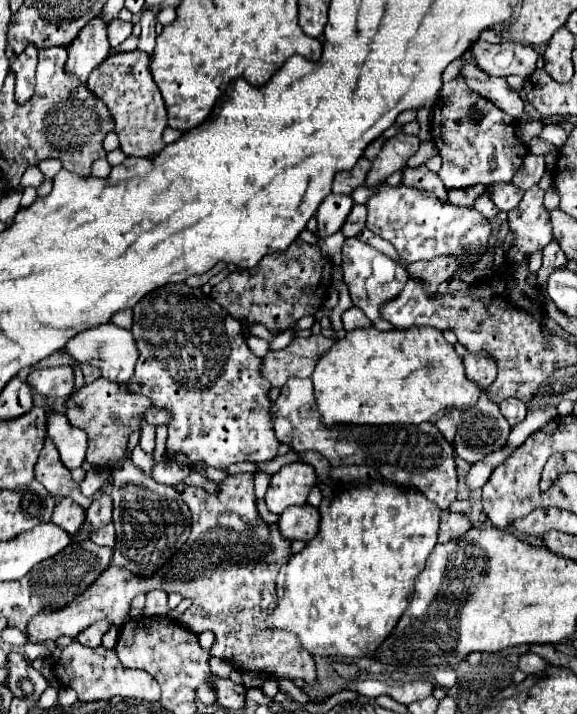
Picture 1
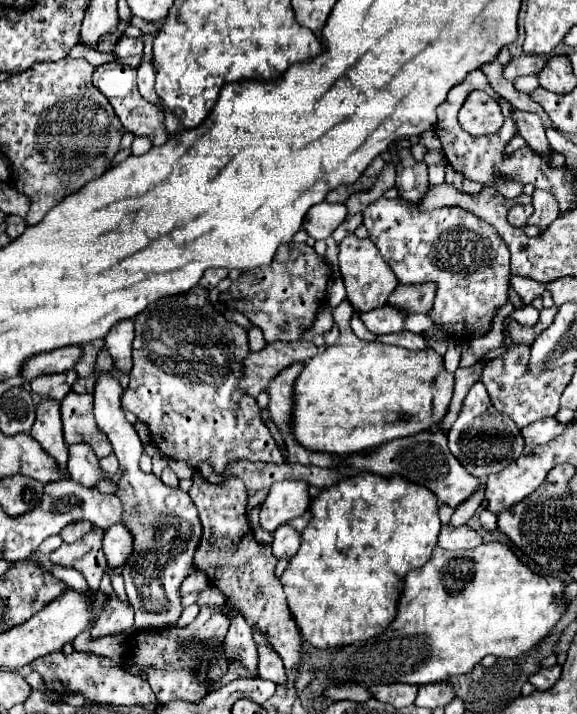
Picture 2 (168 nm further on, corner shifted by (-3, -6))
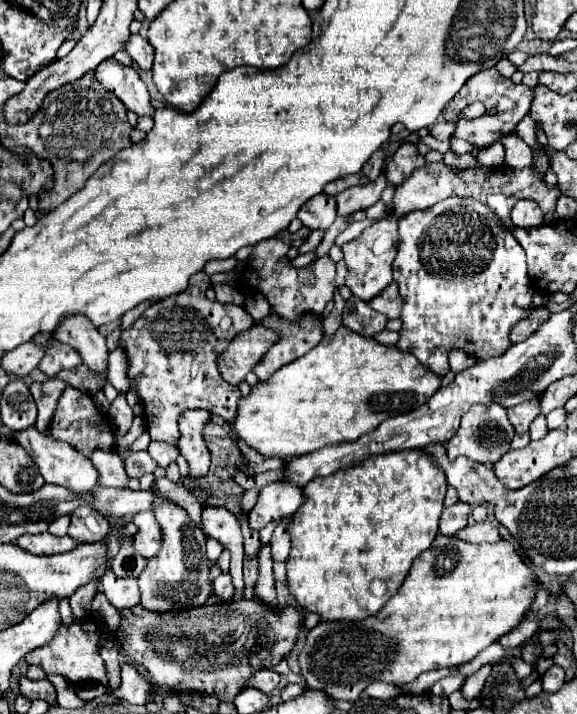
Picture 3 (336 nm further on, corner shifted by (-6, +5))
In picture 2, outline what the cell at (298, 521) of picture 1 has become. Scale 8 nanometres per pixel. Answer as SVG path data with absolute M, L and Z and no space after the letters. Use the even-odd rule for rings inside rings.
M279 526L273 534L273 556L275 558L291 558L299 550L299 532L291 526Z

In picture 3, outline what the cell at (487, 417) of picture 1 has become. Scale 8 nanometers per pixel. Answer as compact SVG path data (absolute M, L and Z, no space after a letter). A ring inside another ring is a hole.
M474 405L474 409L470 409L462 415L460 429L446 443L446 451L448 451L450 459L464 455L472 461L480 461L480 463L492 467L496 461L502 459L504 453L510 451L512 437L514 437L514 427L510 425L510 421L506 417L506 409L502 409L500 405Z

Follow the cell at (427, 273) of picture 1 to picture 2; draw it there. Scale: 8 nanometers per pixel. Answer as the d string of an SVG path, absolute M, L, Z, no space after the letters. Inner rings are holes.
M399 284L387 298L387 306L393 306L405 314L431 310L431 300L435 298L435 284L405 286Z

